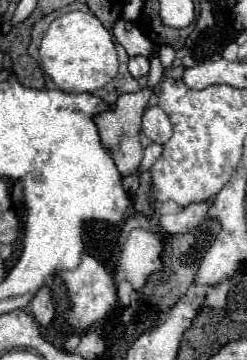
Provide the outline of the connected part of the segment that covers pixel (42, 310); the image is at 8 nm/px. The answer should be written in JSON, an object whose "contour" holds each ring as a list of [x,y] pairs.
{"contour":[[[43,285],[43,289],[39,289],[39,293],[35,293],[35,297],[31,301],[31,313],[33,313],[33,317],[41,325],[47,325],[47,323],[53,321],[53,317],[55,317],[55,305],[51,301],[51,289],[49,289],[49,285]]]}

